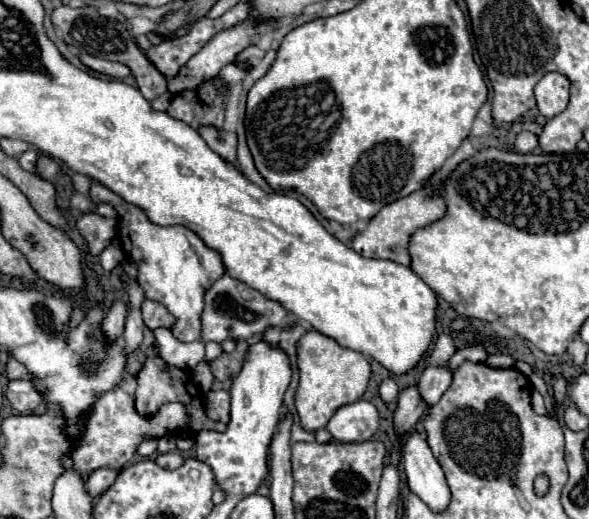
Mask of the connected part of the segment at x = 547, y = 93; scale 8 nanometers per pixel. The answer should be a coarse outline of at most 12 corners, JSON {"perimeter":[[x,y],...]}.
{"perimeter":[[547,72],[535,86],[539,112],[551,120],[569,104],[571,82]]}

